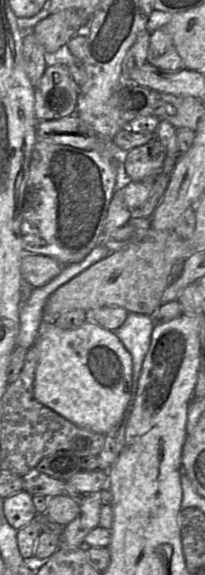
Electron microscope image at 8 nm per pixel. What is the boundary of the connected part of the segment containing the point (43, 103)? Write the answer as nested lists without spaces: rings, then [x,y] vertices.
[[[48,65],[34,87],[34,113],[38,121],[55,120],[76,112],[79,86],[71,78],[66,65]]]

